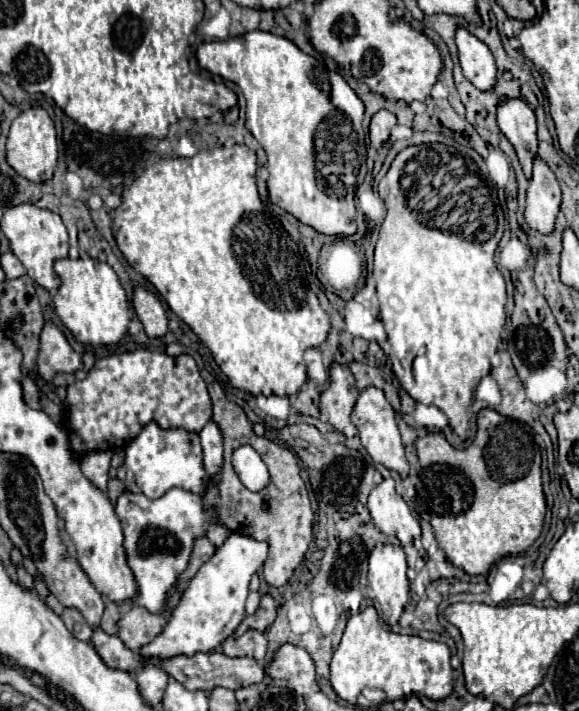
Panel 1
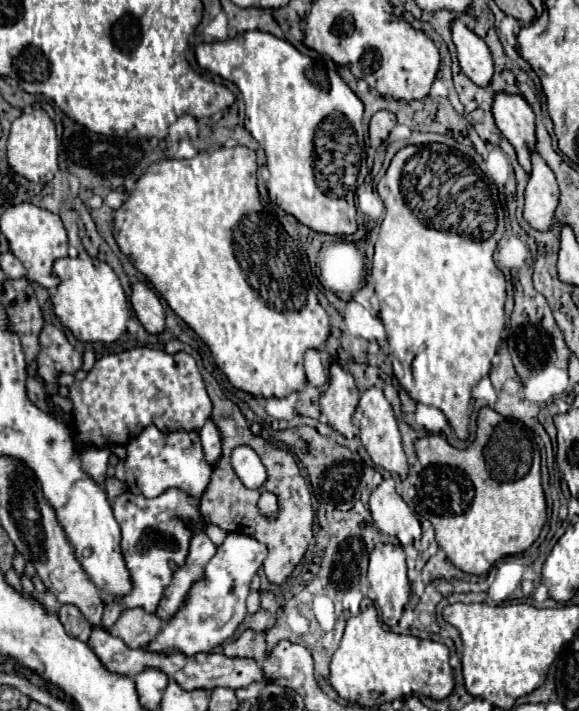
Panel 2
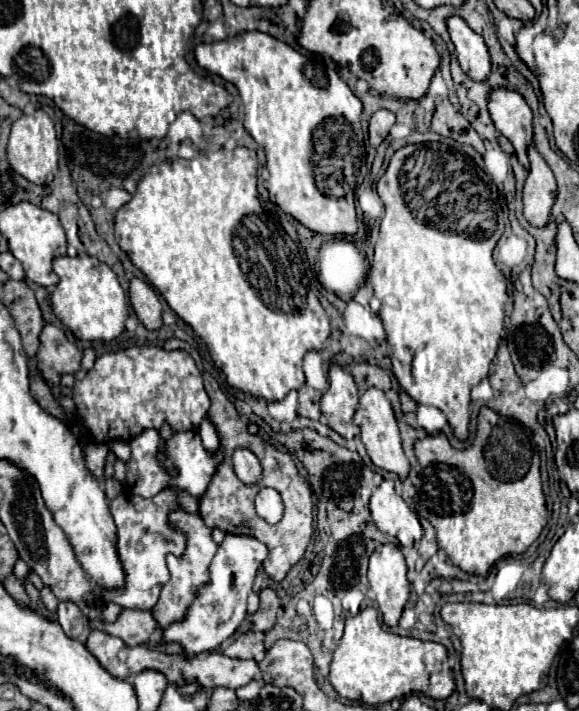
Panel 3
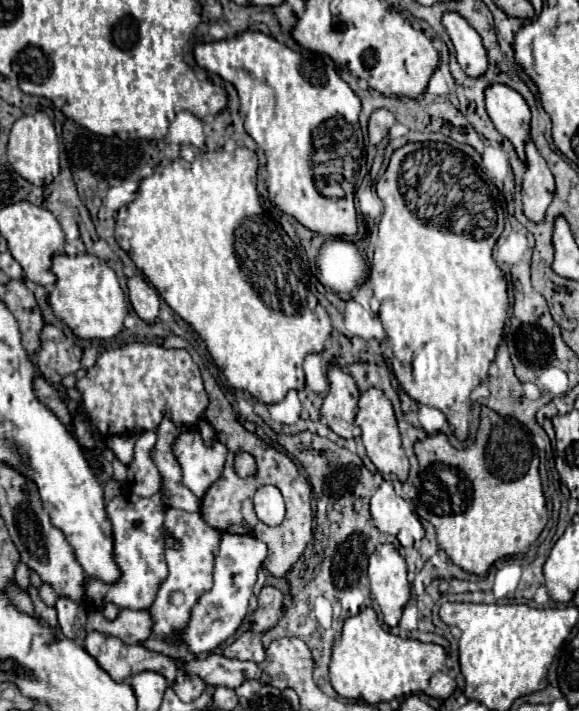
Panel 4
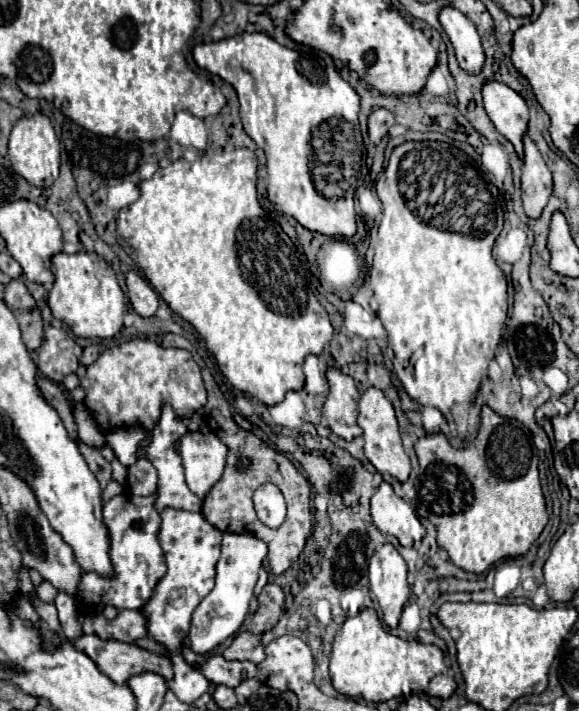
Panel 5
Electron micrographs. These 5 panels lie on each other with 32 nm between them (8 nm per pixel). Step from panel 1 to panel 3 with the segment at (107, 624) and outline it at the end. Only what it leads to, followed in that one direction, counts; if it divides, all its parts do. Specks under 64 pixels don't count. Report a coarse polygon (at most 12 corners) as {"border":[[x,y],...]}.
{"border":[[106,602],[102,618],[114,622],[122,612],[122,606]]}

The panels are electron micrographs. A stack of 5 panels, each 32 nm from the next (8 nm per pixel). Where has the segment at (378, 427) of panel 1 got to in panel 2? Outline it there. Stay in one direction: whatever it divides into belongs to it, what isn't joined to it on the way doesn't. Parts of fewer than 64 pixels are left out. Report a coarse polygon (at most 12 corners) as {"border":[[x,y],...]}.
{"border":[[362,392],[352,422],[372,462],[408,476],[394,410]]}

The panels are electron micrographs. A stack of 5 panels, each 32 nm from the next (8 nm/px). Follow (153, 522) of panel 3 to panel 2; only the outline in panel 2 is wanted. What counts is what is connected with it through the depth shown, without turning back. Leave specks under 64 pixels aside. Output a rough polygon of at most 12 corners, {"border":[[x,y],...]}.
{"border":[[124,492],[112,508],[132,592],[120,602],[156,612],[184,566],[200,498]]}

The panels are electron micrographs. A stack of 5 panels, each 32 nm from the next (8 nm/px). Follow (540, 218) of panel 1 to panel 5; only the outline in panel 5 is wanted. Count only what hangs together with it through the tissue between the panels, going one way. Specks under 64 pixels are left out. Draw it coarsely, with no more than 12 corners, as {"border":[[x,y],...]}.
{"border":[[524,136],[522,202],[540,218],[552,196],[552,174]]}

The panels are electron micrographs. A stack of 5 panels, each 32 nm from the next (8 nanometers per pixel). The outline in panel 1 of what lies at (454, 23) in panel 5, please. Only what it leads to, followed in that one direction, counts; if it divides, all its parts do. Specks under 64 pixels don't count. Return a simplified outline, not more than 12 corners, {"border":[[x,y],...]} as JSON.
{"border":[[464,28],[456,32],[464,76],[482,92],[496,86],[492,52]]}

